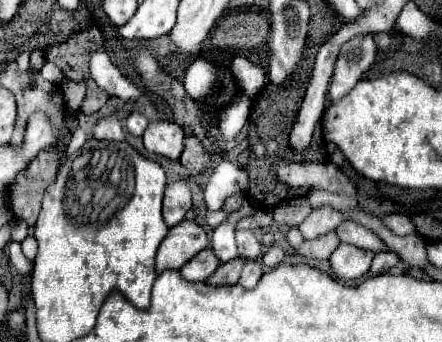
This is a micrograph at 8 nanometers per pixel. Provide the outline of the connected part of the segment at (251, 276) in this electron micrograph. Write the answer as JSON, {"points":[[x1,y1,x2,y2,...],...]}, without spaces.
{"points":[[248,260,246,266,244,266,244,270,242,270,240,284,242,284,244,288,254,288,254,286,260,282,262,274,264,274,262,265,257,261]]}

